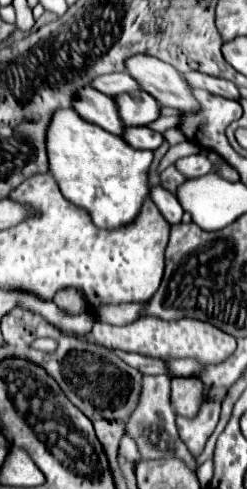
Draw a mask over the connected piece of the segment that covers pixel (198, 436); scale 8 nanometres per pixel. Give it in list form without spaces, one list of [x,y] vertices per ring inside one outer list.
[[[207,398],[203,402],[197,416],[193,416],[193,418],[183,418],[183,416],[175,414],[179,438],[185,442],[185,446],[193,454],[193,458],[197,458],[203,452],[207,438],[213,434],[217,422],[219,422],[219,414],[221,414],[221,402],[211,400],[211,398]]]

